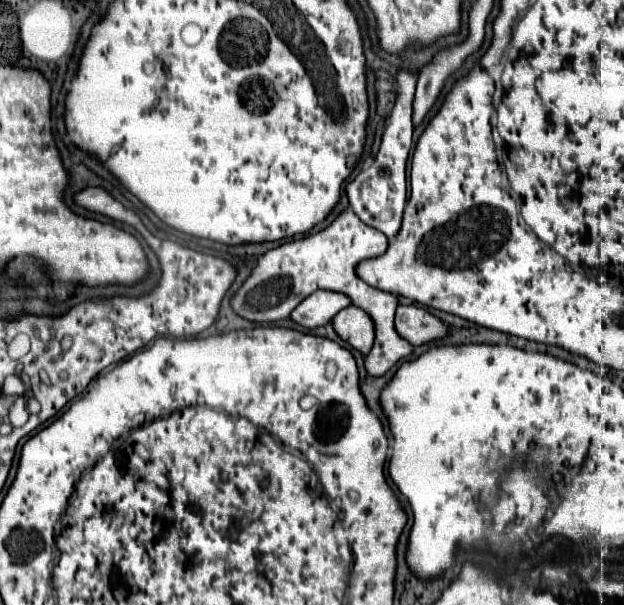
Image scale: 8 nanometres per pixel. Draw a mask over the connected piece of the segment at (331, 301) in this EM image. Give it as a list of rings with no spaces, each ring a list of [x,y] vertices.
[[[318,290],[310,294],[298,308],[294,308],[294,312],[290,314],[290,320],[302,328],[314,330],[318,326],[328,324],[336,316],[336,312],[340,312],[348,304],[350,300],[346,300],[342,294]]]

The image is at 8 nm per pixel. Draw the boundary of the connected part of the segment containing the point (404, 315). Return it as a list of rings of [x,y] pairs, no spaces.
[[[398,306],[394,326],[396,332],[414,346],[446,336],[444,322],[418,306]]]

